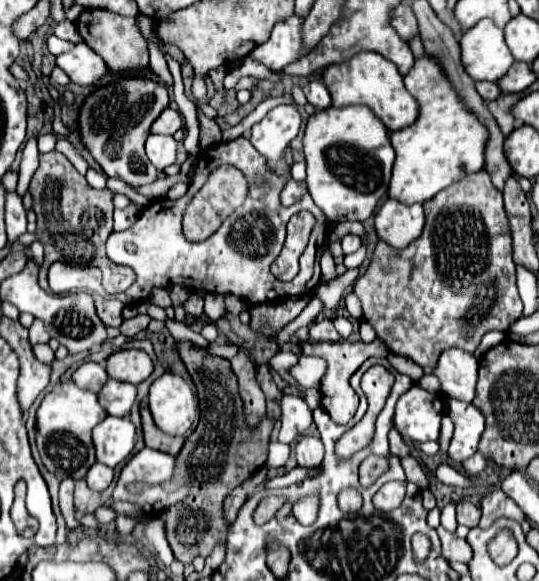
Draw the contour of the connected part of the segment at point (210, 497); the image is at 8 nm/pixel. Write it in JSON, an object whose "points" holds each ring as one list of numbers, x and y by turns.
{"points":[[178,341,178,351,196,385,202,415,198,427,186,439,176,457,174,479,184,479,190,487,190,495,182,503,162,511,160,517,166,523,166,537,174,557,184,565,192,565,196,557,208,557,220,541,226,541,230,523,224,519,222,501,232,489,242,485,266,463,268,439,274,421,266,415,256,427,246,423,238,379,230,361,210,355,206,347,198,347,192,341]]}

